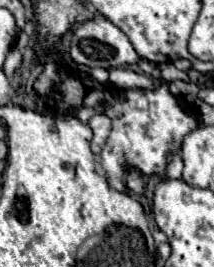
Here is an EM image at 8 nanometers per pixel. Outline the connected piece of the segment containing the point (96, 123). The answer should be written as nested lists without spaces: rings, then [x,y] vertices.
[[[93,115],[89,119],[89,125],[93,129],[93,141],[91,141],[91,149],[93,153],[101,153],[101,149],[105,147],[105,141],[111,133],[111,119],[107,115]]]

